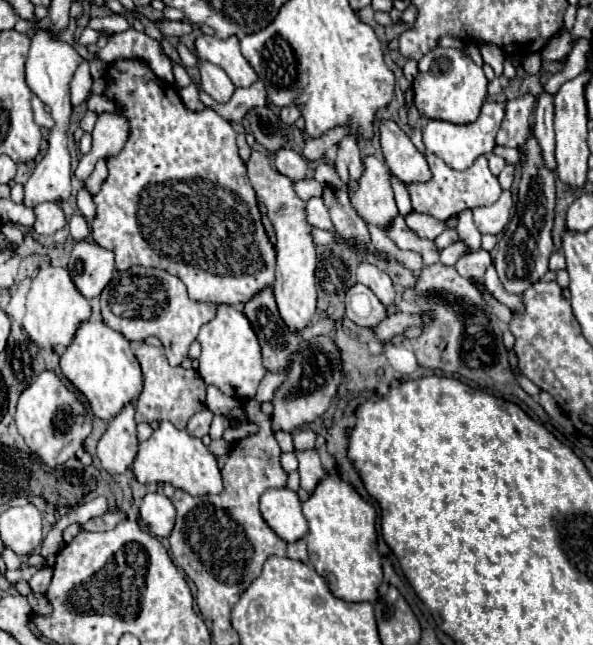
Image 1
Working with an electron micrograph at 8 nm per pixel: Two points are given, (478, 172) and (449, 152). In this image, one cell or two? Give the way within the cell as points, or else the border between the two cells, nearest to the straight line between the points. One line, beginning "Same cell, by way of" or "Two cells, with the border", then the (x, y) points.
Two cells, with the border (426, 151), (438, 156), (440, 160), (443, 160), (454, 170), (467, 170), (480, 156), (486, 156)

